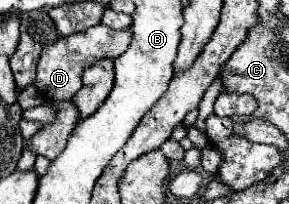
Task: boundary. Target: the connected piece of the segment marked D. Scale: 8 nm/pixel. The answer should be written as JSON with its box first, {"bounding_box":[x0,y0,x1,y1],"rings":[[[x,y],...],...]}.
{"bounding_box":[36,23,130,99],"rings":[[[104,23],[90,27],[82,33],[74,33],[70,37],[60,37],[42,49],[42,55],[38,61],[36,87],[48,99],[72,99],[80,91],[82,73],[86,67],[92,65],[92,59],[118,57],[126,51],[126,45],[130,45],[130,29],[114,31],[114,29],[106,27]]]}

